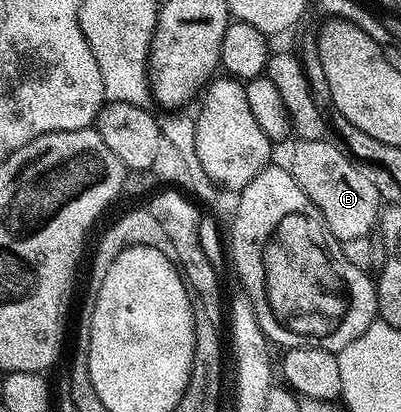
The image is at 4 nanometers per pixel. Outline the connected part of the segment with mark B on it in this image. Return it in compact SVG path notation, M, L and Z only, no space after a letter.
M294 138L292 142L278 142L275 147L276 162L284 171L291 173L291 177L295 177L299 189L303 189L303 193L307 193L315 209L323 213L336 239L346 243L355 241L355 237L373 235L383 210L379 190L375 189L375 184L370 182L370 178L366 178L358 160L336 142L329 142L328 138Z

